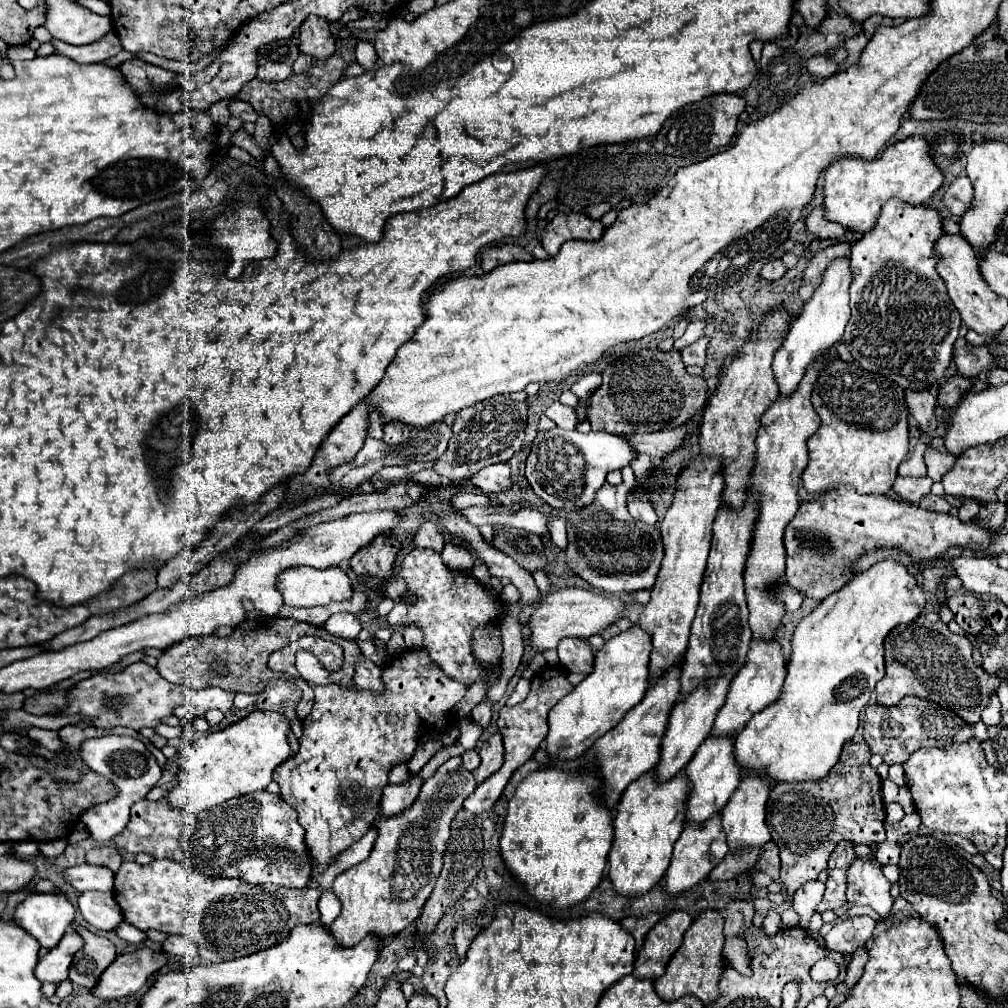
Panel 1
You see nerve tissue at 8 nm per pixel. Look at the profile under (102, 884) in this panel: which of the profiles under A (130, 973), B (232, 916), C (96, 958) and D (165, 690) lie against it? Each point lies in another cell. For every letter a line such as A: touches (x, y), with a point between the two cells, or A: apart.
A: apart
B: touches (114, 881)
C: apart
D: apart

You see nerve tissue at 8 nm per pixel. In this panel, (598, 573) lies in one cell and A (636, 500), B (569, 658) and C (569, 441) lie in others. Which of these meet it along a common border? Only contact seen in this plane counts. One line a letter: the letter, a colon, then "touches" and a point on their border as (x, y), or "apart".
A: touches (633, 516)
B: apart
C: touches (587, 503)

